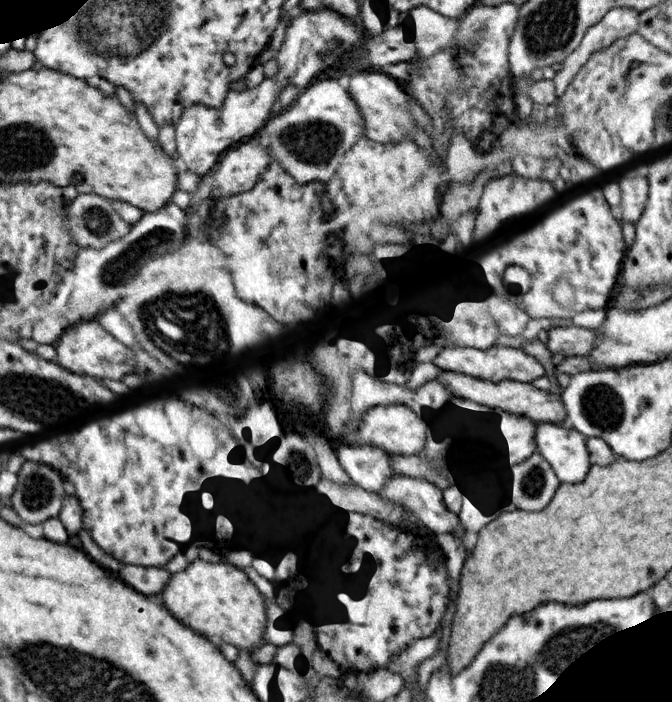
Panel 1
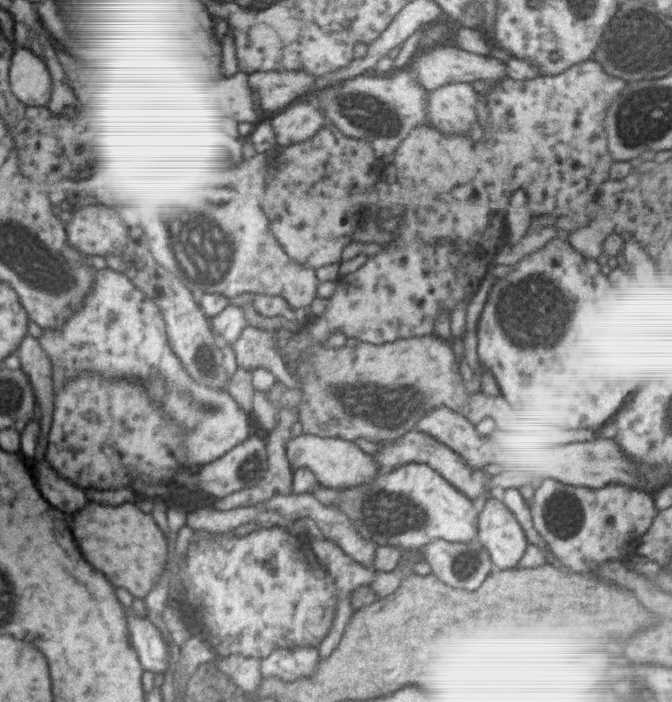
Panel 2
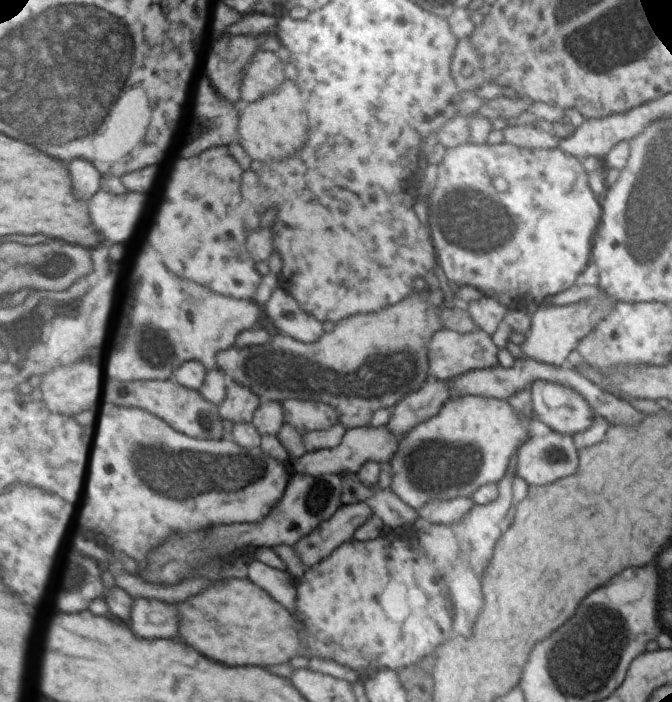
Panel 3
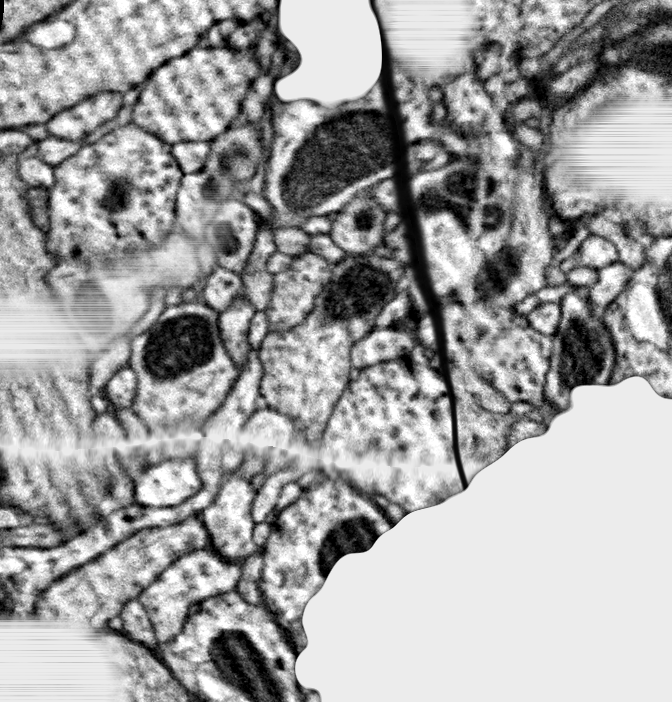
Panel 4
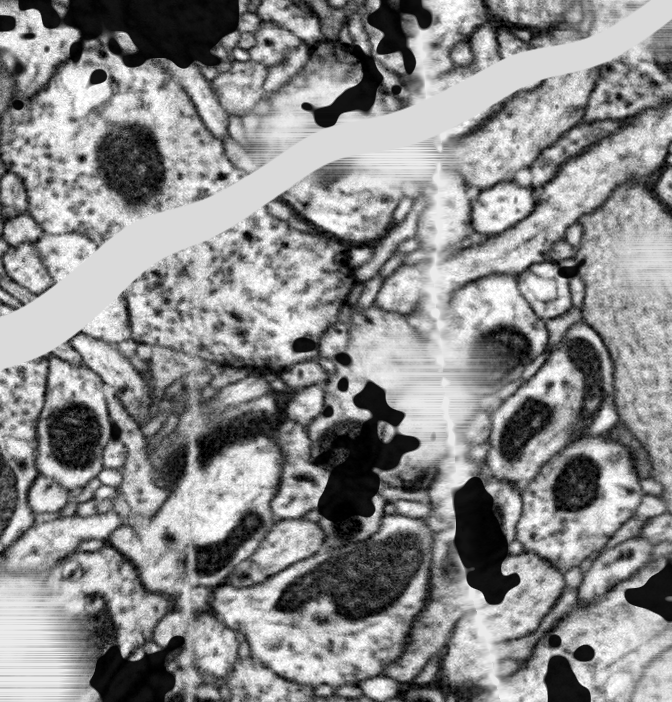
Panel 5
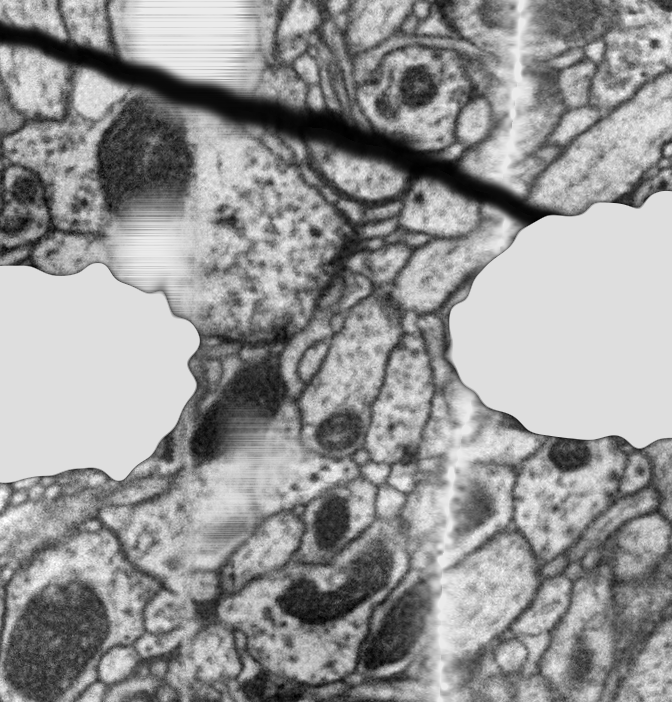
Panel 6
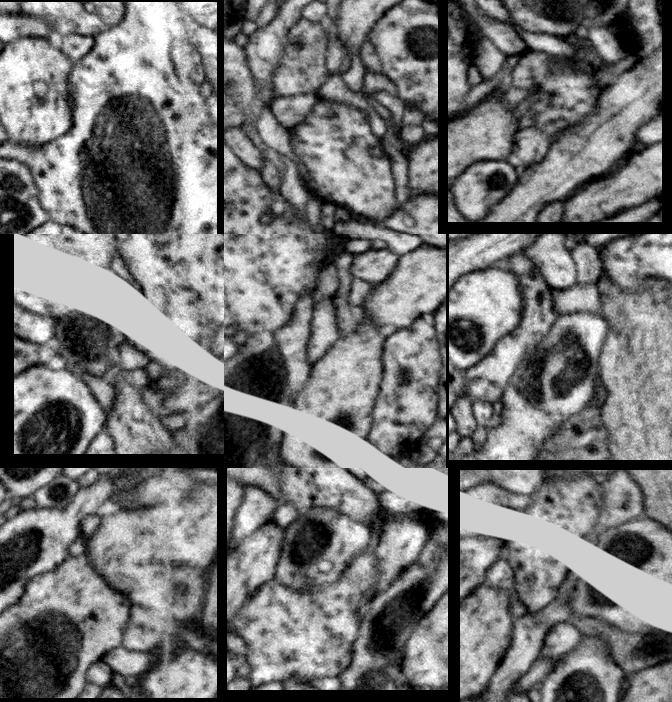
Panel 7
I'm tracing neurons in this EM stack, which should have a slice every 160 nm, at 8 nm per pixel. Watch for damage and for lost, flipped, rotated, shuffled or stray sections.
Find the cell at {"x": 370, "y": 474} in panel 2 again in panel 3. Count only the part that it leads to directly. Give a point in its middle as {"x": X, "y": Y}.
{"x": 362, "y": 446}

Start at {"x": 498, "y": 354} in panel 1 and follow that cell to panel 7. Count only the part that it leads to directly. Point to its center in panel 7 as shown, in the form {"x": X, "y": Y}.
{"x": 377, "y": 265}

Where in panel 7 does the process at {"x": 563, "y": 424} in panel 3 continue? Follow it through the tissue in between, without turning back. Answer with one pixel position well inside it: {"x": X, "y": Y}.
{"x": 478, "y": 192}

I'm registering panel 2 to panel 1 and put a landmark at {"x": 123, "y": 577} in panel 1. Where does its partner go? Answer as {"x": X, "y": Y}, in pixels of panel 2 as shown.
{"x": 55, "y": 497}

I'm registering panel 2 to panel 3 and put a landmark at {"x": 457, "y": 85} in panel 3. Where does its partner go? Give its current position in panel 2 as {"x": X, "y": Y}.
{"x": 594, "y": 208}

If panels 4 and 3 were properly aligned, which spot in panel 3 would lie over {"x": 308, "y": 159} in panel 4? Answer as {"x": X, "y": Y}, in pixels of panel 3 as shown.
{"x": 198, "y": 494}

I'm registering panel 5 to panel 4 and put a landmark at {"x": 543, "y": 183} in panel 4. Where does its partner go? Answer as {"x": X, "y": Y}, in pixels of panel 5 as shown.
{"x": 137, "y": 574}

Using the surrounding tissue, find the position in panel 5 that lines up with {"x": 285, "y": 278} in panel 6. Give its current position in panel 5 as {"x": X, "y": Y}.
{"x": 285, "y": 313}

